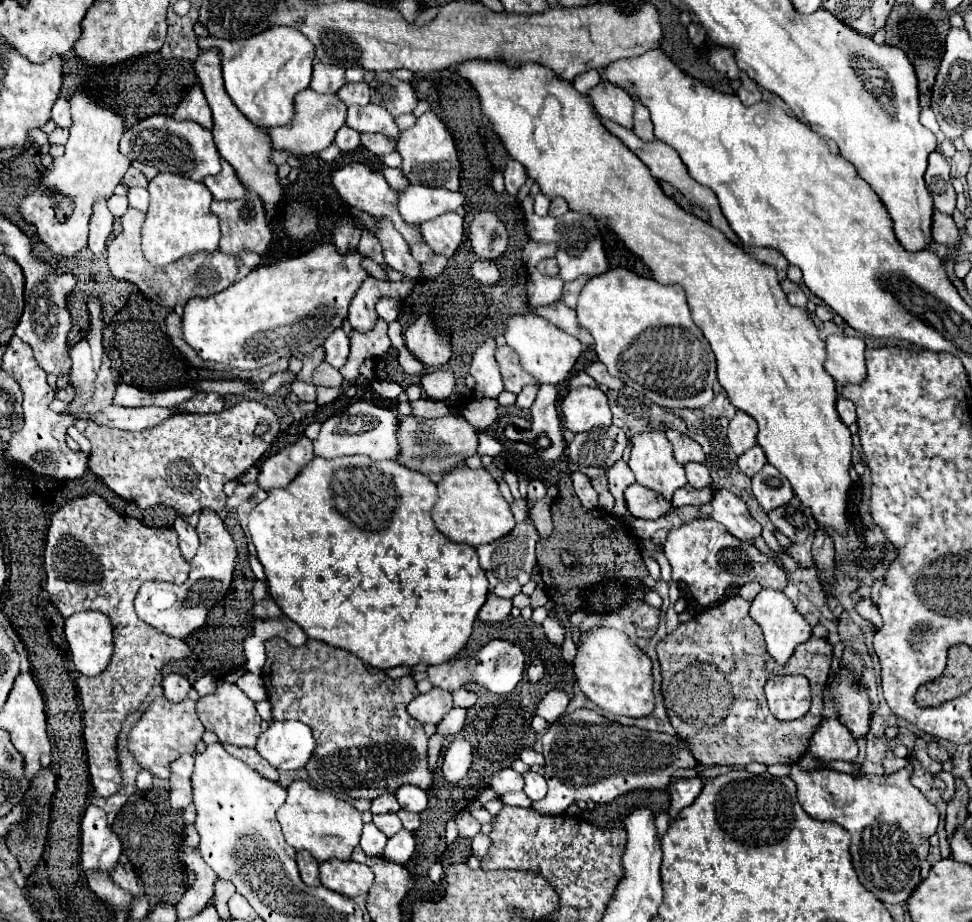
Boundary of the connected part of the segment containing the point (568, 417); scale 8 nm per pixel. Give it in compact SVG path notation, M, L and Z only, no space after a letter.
M574 388L562 402L564 426L570 432L586 432L594 426L608 426L612 414L608 408L608 398L600 388Z

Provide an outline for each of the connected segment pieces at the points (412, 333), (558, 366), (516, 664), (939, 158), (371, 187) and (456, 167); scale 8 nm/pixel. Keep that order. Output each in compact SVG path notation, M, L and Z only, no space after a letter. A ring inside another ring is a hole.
M428 314L420 316L406 332L404 332L406 348L426 366L444 365L452 356L450 337L440 334Z
M524 314L524 316L514 316L508 320L508 326L504 330L506 342L508 346L512 346L518 356L520 362L528 362L530 366L524 366L526 372L530 372L534 376L536 382L540 384L560 384L568 378L574 362L578 360L578 356L582 354L582 344L578 342L578 338L562 332L560 328L556 328L554 324L550 324L548 320L536 316L536 314ZM550 378L558 378L558 380L550 380Z
M490 640L488 644L484 644L476 656L472 658L456 658L438 666L428 666L426 670L428 680L438 686L444 688L448 692L456 692L460 688L464 688L466 684L480 684L484 688L488 688L494 694L508 694L516 688L516 684L522 680L524 674L524 652L520 646L508 642L508 640Z
M940 152L930 154L924 180L926 180L928 192L934 200L934 210L952 214L956 210L956 192L950 182L950 164Z
M352 162L352 164L346 164L342 168L338 168L334 174L332 174L332 184L334 188L338 190L338 194L342 196L344 202L348 202L350 206L362 210L362 212L368 212L370 216L374 216L376 220L388 220L392 222L392 226L404 236L404 240L408 244L414 244L414 242L422 242L422 234L420 234L420 226L418 224L408 224L400 212L398 212L398 202L396 202L396 192L390 190L388 182L384 180L384 176L376 170L372 170L370 166L362 164L362 162Z
M434 110L424 112L416 124L398 136L398 152L402 156L402 172L412 184L424 184L424 186L438 186L448 190L460 188L460 160L456 152L456 142L452 134L448 132L446 124L436 116Z

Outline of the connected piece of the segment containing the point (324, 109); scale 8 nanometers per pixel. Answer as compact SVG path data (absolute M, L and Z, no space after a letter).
M306 88L296 94L296 116L284 126L270 128L268 134L272 138L274 148L286 150L292 156L318 154L334 142L336 132L346 124L346 106L336 94L318 94L312 88Z

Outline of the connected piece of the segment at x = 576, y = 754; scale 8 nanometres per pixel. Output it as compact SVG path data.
M588 708L574 710L554 722L544 732L542 744L548 794L532 808L550 816L564 812L574 800L604 804L634 788L666 788L676 770L698 764L680 736L624 726Z

